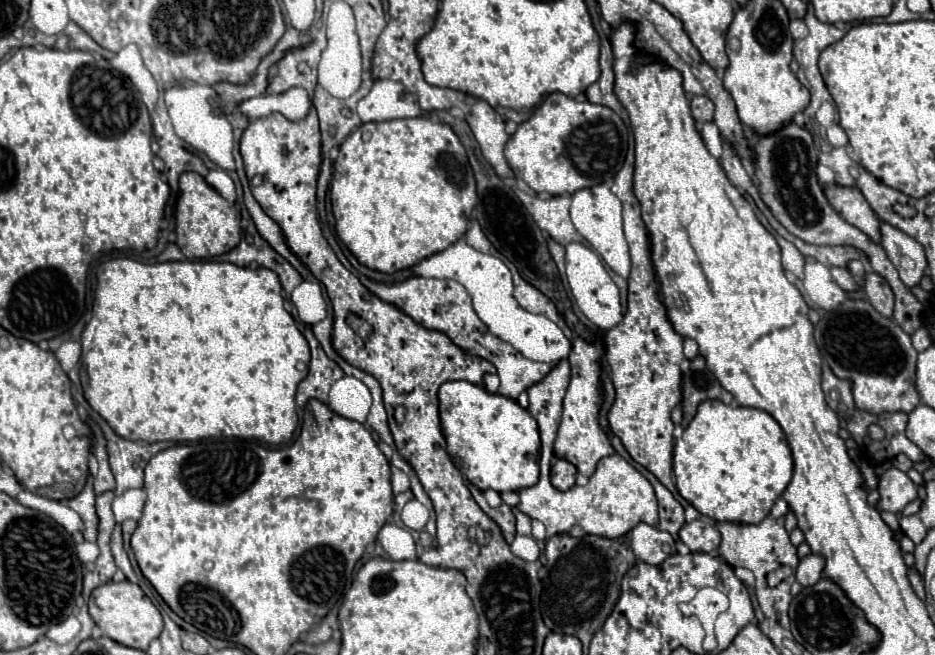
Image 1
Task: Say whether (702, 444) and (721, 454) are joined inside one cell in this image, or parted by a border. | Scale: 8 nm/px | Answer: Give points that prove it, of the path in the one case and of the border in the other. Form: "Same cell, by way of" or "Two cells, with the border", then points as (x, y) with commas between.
Same cell, by way of (711, 452)

